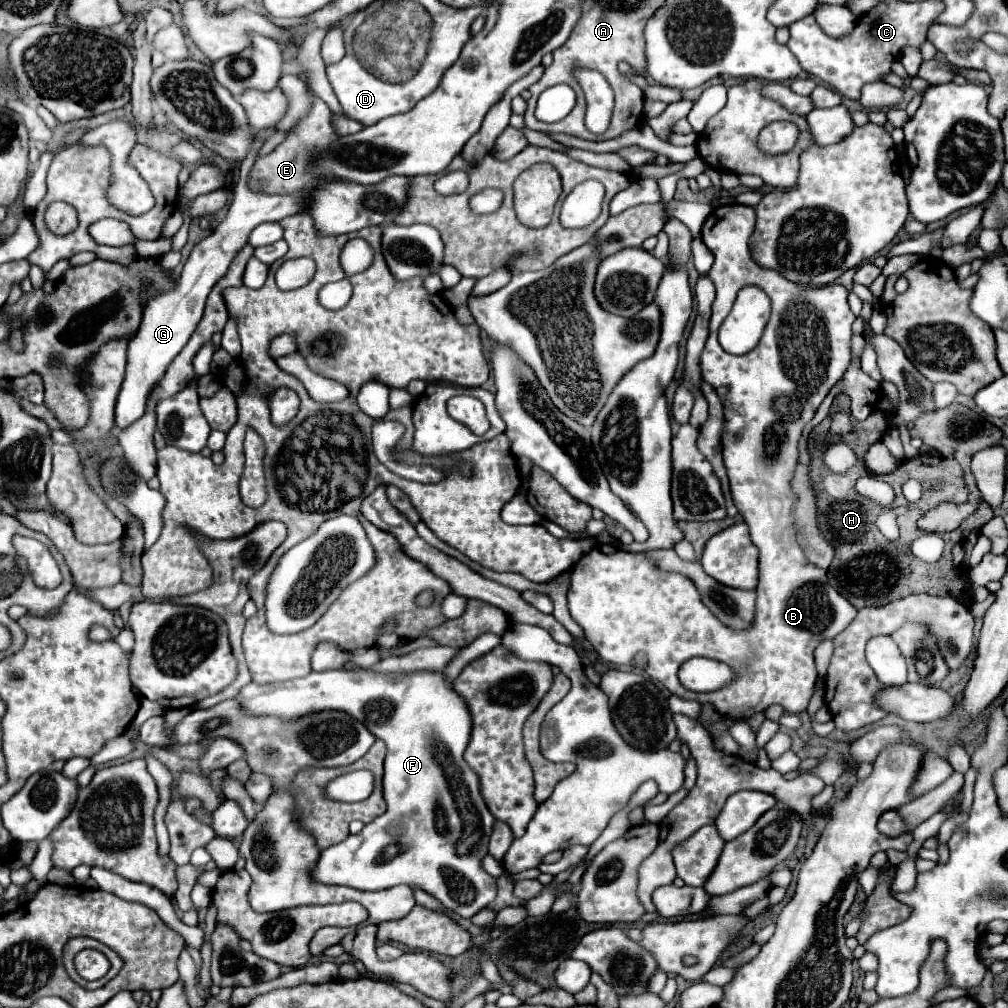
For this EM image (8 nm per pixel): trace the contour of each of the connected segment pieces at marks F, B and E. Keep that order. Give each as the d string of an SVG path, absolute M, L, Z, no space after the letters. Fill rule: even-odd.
M330 669L330 671L322 671L322 673L308 673L306 677L300 679L292 679L292 681L280 681L280 683L268 683L268 685L256 685L256 683L248 683L240 693L238 699L242 703L242 707L246 711L252 711L254 715L276 715L280 719L298 719L300 715L308 715L312 711L326 711L326 709L338 709L338 711L348 711L348 715L352 715L354 719L358 719L360 723L364 723L370 733L378 739L382 739L386 743L386 759L384 759L384 799L388 805L388 811L380 817L376 817L372 823L364 825L364 829L356 835L350 835L346 841L328 847L320 853L320 861L318 867L314 871L314 877L320 883L326 885L348 885L354 889L388 889L394 885L408 885L410 889L422 889L426 893L430 893L432 897L436 897L446 909L456 911L462 917L472 917L476 915L480 909L488 907L490 901L494 901L496 897L496 879L492 875L488 875L482 869L482 859L488 853L488 841L492 835L492 827L496 823L494 815L488 811L482 793L480 793L480 781L478 775L468 767L468 763L464 761L464 751L468 747L470 741L470 731L472 731L472 717L468 711L468 705L464 699L460 699L460 695L456 695L456 691L452 691L452 683L448 679L444 679L442 671L410 671L410 673L374 673L368 669Z
M732 203L716 207L702 227L702 241L714 255L714 265L706 275L716 285L716 301L712 305L710 319L710 337L702 353L702 377L714 387L714 391L722 399L722 457L730 479L732 501L744 517L744 521L748 523L752 543L760 549L760 583L756 587L758 597L754 625L748 631L728 629L702 603L700 593L694 591L694 583L686 575L660 571L654 565L654 561L648 559L646 553L628 553L614 545L598 543L590 553L586 553L578 561L574 565L572 587L568 591L568 609L572 619L584 629L584 635L604 661L614 665L630 665L636 651L644 651L648 655L646 673L652 679L664 683L668 691L676 693L682 699L710 703L718 713L738 721L746 719L756 711L764 711L774 703L782 705L786 713L806 711L818 677L812 655L814 649L820 641L834 639L840 631L844 631L858 613L858 609L852 607L828 583L828 573L812 565L804 557L802 547L796 543L796 529L792 519L796 493L790 485L798 465L798 441L802 429L814 417L828 391L842 379L848 365L852 363L850 325L856 317L846 303L848 291L842 285L830 283L820 289L808 289L776 275L776 271L764 271L764 267L756 267L756 263L752 263L752 257L748 255L748 235L752 233L752 223L756 223L752 207ZM744 285L758 285L768 293L768 297L772 299L772 315L766 325L764 337L760 339L756 349L752 349L746 355L730 355L718 343L716 333L726 315L732 311L738 289L742 289ZM690 657L710 657L722 661L732 667L736 677L716 693L688 691L678 681L678 669Z
M314 97L310 115L292 129L286 141L278 145L270 155L256 159L248 177L250 191L268 193L268 195L284 195L304 187L304 183L308 183L308 151L312 151L312 147L324 147L324 143L332 143L332 139L336 139L336 133L330 125L330 115L332 113L328 105L322 99Z

